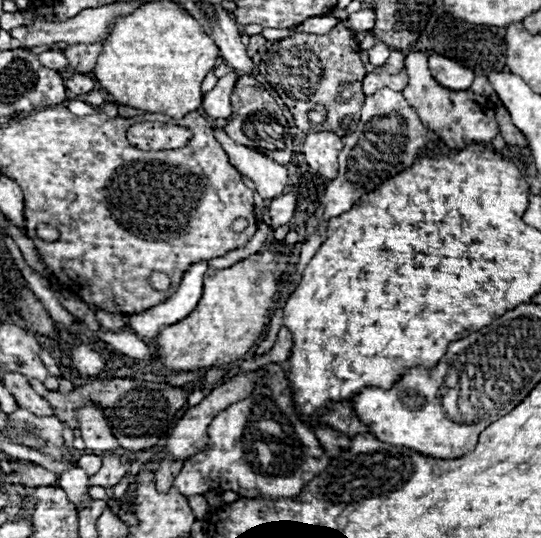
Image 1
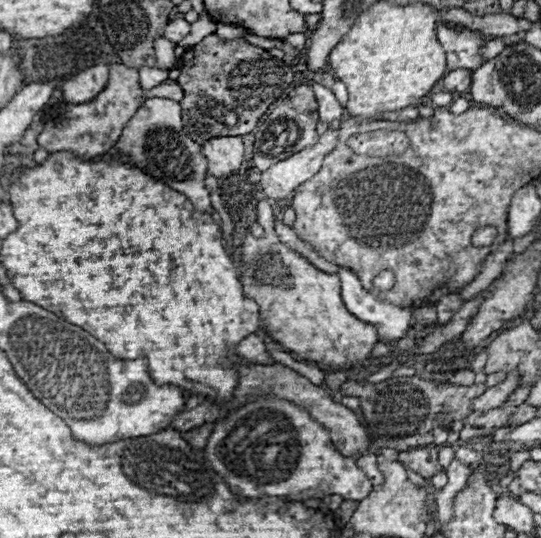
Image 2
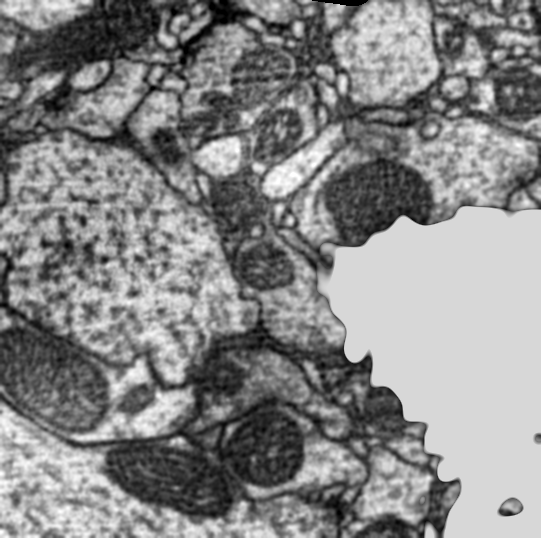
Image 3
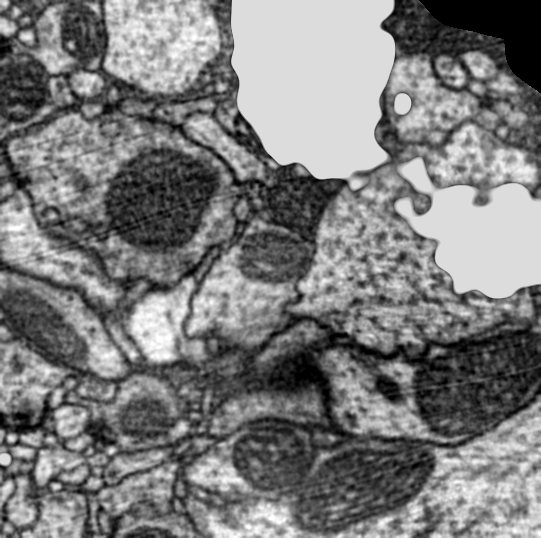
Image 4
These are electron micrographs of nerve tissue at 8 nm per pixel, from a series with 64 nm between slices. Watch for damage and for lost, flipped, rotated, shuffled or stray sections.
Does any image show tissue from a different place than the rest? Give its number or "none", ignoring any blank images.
none

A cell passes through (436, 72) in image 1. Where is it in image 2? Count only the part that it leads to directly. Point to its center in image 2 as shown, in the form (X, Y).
(84, 87)

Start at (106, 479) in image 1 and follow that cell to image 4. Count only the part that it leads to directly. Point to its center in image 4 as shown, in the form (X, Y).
(123, 464)

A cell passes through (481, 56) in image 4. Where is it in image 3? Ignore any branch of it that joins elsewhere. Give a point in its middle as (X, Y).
(76, 400)

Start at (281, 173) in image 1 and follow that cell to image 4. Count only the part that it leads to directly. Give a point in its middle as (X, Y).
(204, 129)

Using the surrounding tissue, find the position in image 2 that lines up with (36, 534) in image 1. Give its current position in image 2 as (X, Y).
(496, 518)

